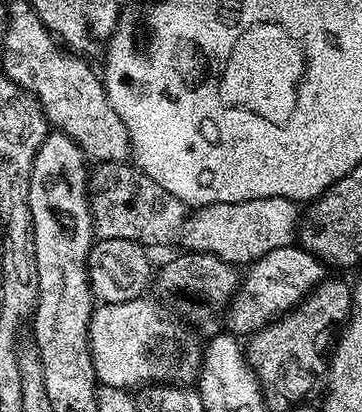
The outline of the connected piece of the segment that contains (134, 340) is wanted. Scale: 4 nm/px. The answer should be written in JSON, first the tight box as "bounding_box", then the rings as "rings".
{"bounding_box":[87,297,201,389],"rings":[[[151,297],[121,301],[121,305],[99,303],[91,312],[87,336],[91,342],[95,378],[105,386],[139,389],[144,385],[191,385],[200,378],[201,341],[199,345],[198,337],[181,320],[174,319],[161,304],[154,303]]]}

